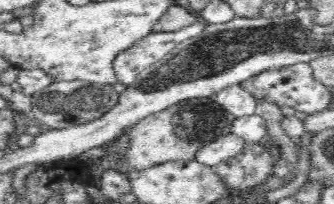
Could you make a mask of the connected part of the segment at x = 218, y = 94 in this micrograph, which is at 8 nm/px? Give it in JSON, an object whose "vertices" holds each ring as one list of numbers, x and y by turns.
{"vertices":[[241,83,232,84,215,91,215,94,210,99,237,118,255,114,257,106,256,99]]}

